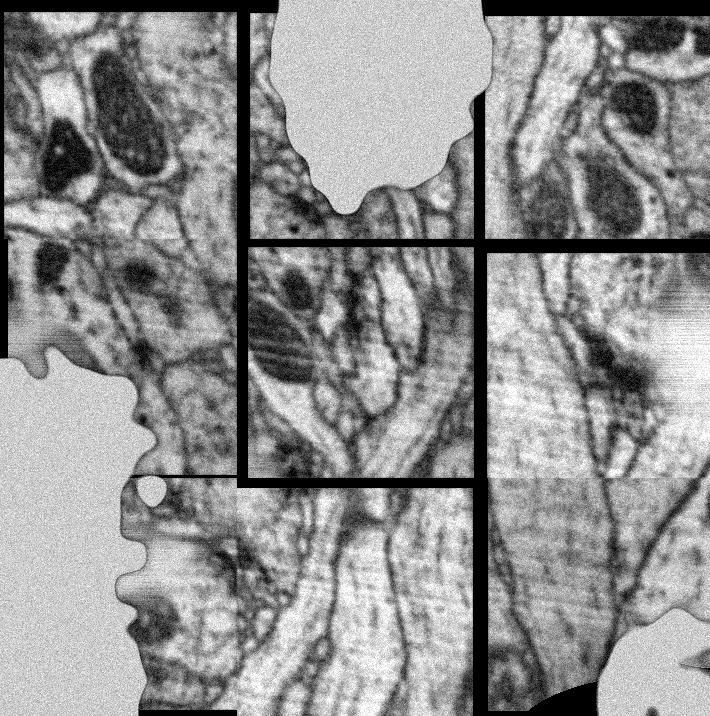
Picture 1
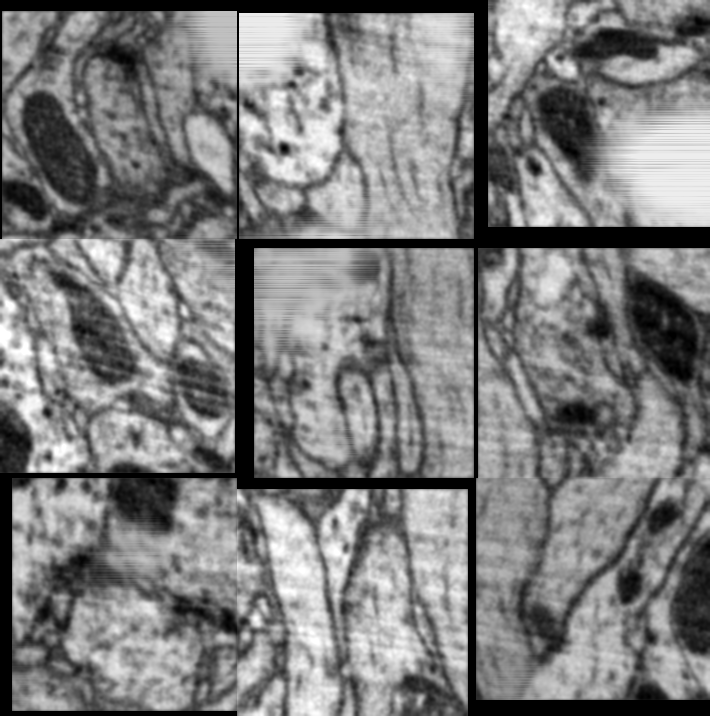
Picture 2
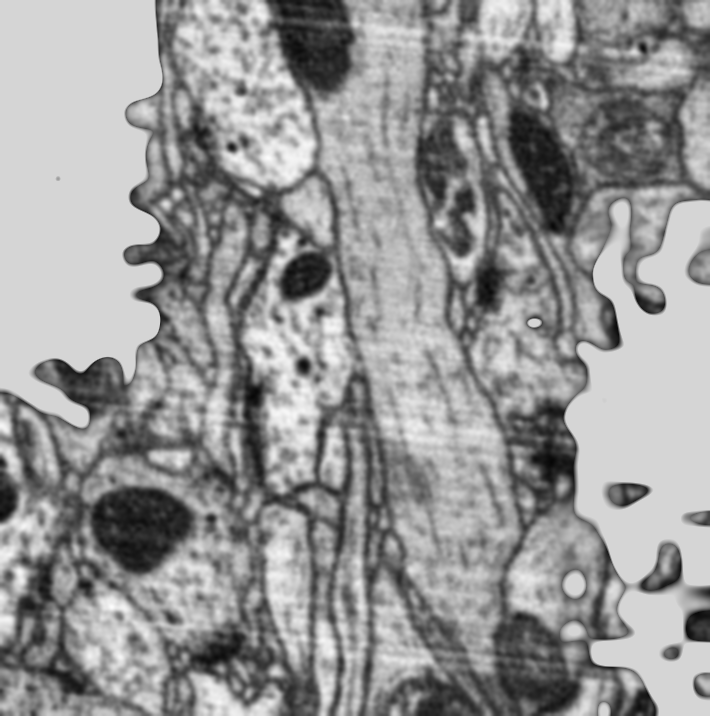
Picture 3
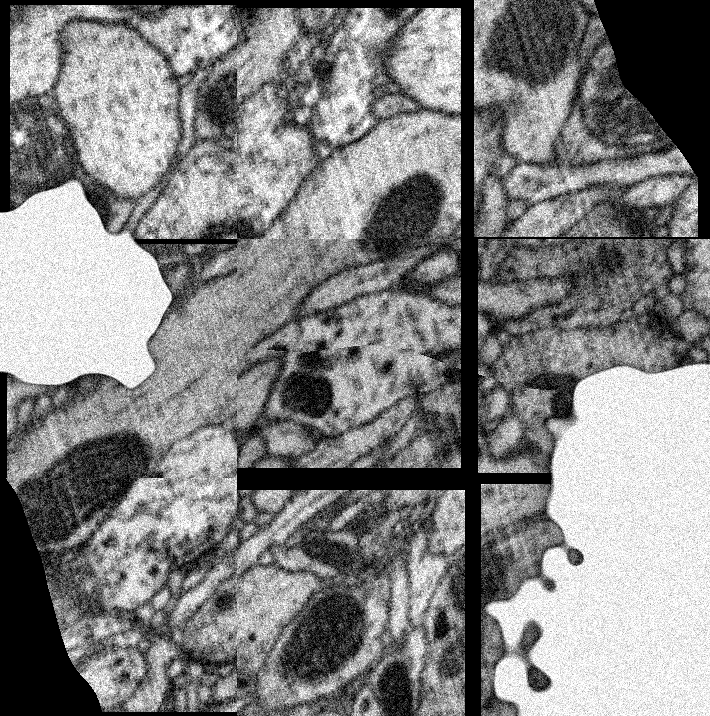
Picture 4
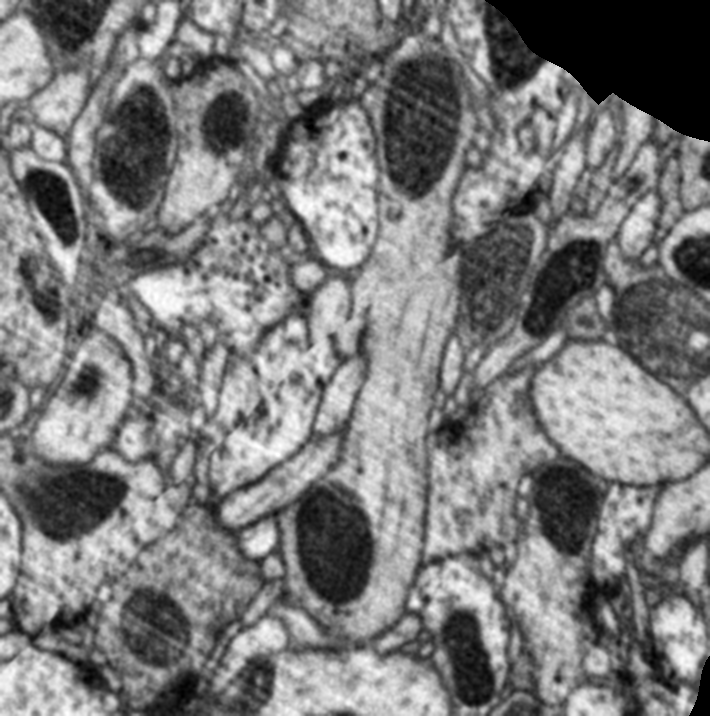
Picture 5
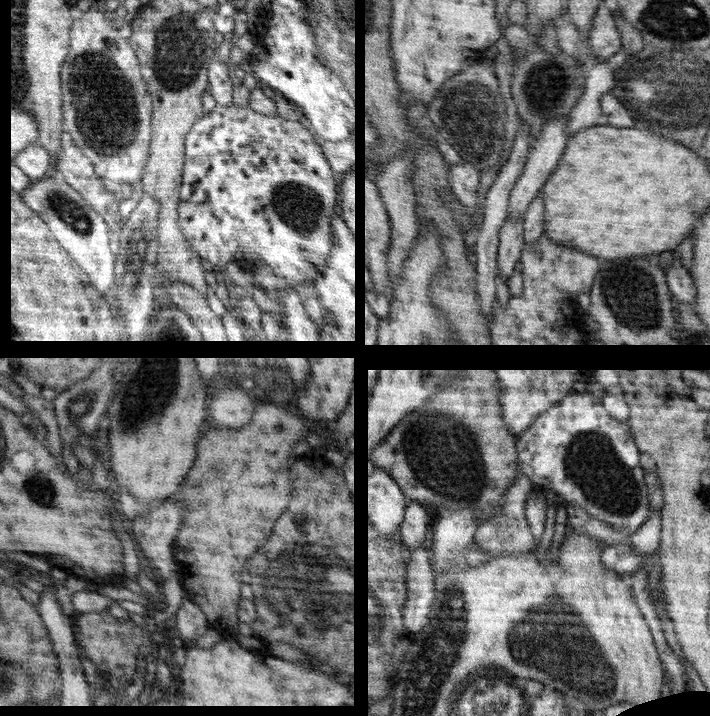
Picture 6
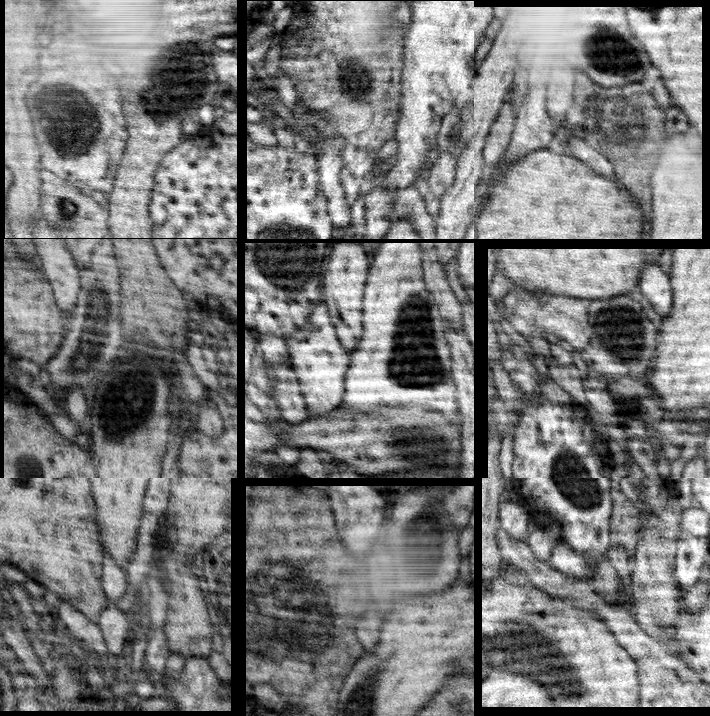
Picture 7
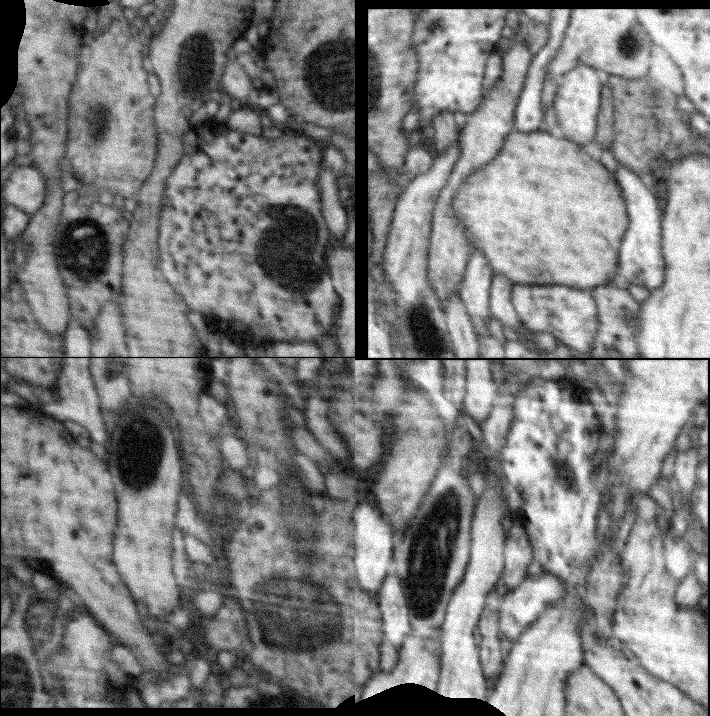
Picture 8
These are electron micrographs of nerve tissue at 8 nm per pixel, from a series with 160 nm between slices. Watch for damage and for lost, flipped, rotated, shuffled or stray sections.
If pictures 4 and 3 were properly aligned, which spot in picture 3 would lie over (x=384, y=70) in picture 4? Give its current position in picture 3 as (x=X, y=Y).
(x=560, y=523)

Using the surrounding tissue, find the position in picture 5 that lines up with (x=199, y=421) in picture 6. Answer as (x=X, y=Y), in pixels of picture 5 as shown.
(x=101, y=446)

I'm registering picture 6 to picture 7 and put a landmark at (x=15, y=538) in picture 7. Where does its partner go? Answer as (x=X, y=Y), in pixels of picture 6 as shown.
(x=42, y=546)

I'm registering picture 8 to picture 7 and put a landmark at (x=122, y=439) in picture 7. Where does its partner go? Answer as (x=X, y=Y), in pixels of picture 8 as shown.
(x=141, y=456)

